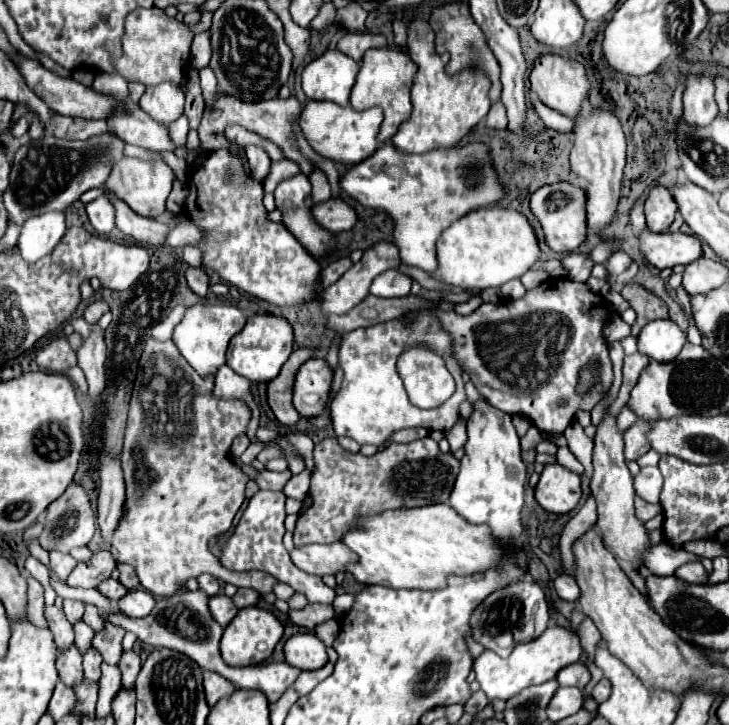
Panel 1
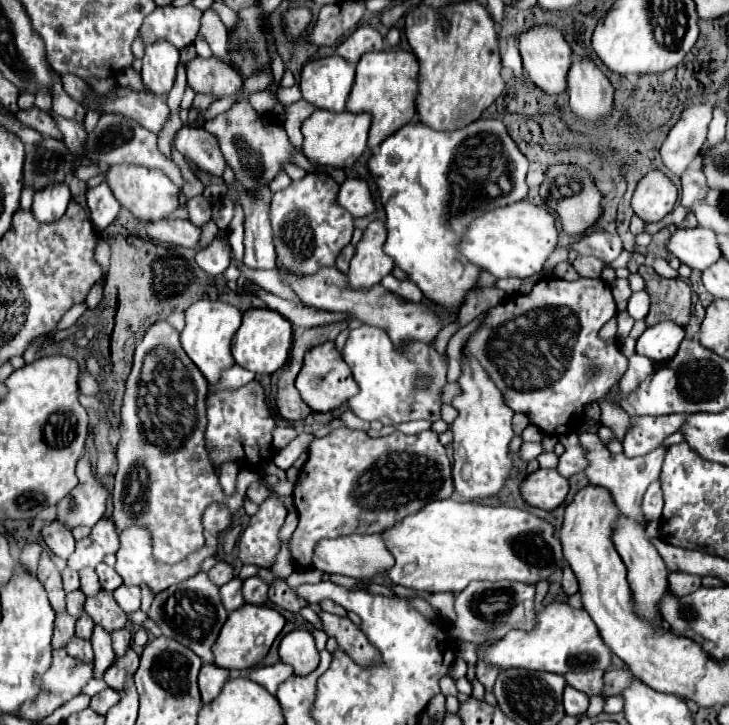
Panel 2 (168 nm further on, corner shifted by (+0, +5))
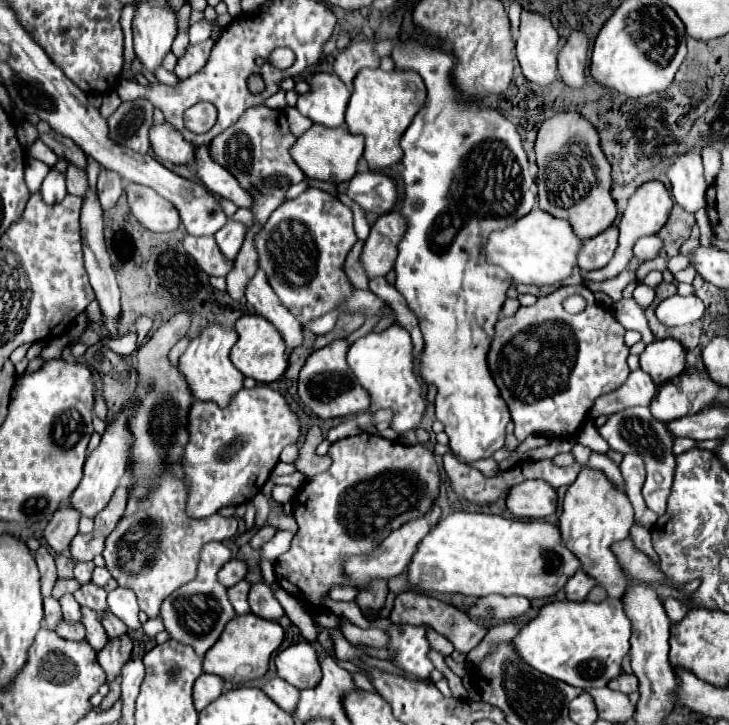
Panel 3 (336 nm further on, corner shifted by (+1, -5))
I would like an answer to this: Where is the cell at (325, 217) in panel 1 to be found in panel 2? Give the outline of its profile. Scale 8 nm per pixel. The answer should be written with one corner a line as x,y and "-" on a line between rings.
349,177
339,189
339,205
345,207
353,217
365,217
375,211
375,199
371,195
371,185
365,179

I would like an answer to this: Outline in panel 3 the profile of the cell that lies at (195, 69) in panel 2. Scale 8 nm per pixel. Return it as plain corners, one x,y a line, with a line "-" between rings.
208,39
204,41
202,45
188,45
188,51
184,57
178,59
178,65
174,69
174,73
180,77
180,79
188,79
192,77
194,73
198,73
210,59
210,51
212,51
212,45
214,41

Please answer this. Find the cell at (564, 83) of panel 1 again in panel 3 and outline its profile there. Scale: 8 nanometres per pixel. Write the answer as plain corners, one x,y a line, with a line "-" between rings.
522,11
516,57
528,81
548,87
558,79
558,41
560,37
548,17

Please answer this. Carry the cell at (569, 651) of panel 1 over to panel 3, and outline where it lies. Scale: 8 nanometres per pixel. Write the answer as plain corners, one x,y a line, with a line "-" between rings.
552,601
520,629
512,645
520,659
552,679
574,687
604,687
610,679
620,675
622,657
630,649
630,621
620,607
620,601
602,603
572,603

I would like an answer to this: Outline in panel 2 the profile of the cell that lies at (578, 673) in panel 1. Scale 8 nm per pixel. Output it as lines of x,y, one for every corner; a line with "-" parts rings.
581,671
581,673
567,673
567,683
587,695
603,697
603,671

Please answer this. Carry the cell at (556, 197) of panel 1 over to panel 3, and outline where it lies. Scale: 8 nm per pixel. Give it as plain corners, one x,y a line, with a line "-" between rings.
558,113
552,119
544,121
538,131
536,141
536,163
538,163
538,203
544,211
550,215
556,215
558,219
566,219
574,233
584,241
588,237
594,237
602,231
606,231
614,219
616,219
616,203
610,195
612,179
610,179
610,165
604,159
604,153
598,145
596,129
578,113

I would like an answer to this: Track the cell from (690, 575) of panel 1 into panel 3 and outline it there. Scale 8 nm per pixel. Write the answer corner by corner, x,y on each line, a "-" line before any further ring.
666,597
664,607
666,607
666,613
668,613
672,623
680,621
688,613
688,603
682,601
682,599
676,599
676,597

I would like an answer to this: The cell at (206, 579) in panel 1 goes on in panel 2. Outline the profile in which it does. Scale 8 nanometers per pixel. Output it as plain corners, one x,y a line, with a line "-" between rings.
219,561
211,571
209,571
209,579
215,583
215,585
225,585
227,581
233,579
233,567
225,561

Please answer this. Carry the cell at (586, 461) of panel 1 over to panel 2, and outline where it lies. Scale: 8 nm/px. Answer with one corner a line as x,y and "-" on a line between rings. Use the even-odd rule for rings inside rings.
579,431
579,445
581,449
585,449
585,459
589,461
589,467
585,467
585,474
583,472
577,473
569,478
570,483
570,492
565,499
564,505
571,502
573,495
583,487
586,487
588,484
593,483
593,485
603,485
605,489
611,491
613,499
615,499
615,505
619,507
621,513
625,513
627,517
633,517
635,521
641,521
641,525
647,527
647,519
643,517
641,513
641,497
645,493
645,489
649,487
649,483
657,481
659,475
661,475
661,465
663,465
663,459
665,459
665,453
669,447
661,445
657,447
655,451
643,455
643,457
625,457
623,453
619,455
613,455
605,445
603,441
599,439
597,433
587,433
587,431
-
587,475
587,478
586,476
-
589,479
589,481
588,481

